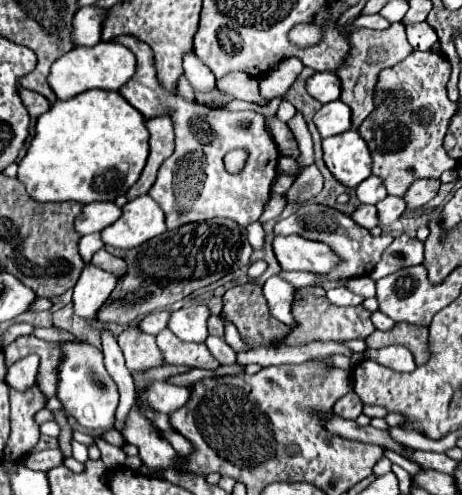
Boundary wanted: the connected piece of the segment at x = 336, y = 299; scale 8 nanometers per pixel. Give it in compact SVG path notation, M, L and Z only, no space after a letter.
M343 286L327 290L327 298L335 306L359 306L363 302L363 296L357 296L357 294L353 294L351 290L347 290Z

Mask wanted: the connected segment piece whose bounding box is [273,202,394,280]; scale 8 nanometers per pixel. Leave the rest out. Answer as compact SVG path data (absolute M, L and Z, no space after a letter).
M303 204L293 216L287 220L281 220L273 228L275 234L299 234L307 240L319 240L323 244L329 244L333 254L339 258L339 262L331 268L331 276L325 276L327 280L343 280L343 278L359 278L359 276L369 276L379 262L383 250L393 241L389 234L371 236L369 230L357 226L347 214L341 214L333 208L319 206L319 204Z

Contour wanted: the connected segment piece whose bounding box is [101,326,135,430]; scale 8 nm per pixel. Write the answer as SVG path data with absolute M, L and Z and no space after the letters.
M103 326L101 330L101 346L103 346L103 356L105 356L105 366L107 372L113 376L113 380L119 386L119 394L121 394L121 402L117 408L117 416L115 416L115 428L119 430L129 408L135 404L135 386L133 386L133 378L131 372L125 366L123 360L123 352L117 344L117 338L111 334L109 328Z

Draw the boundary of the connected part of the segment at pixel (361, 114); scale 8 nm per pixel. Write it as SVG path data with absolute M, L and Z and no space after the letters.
M398 22L394 23L394 28L389 28L385 32L369 30L369 28L357 28L355 32L349 34L349 54L345 58L345 66L337 68L337 76L341 82L341 100L351 108L351 128L357 130L361 122L371 114L373 110L373 88L377 82L377 74L381 68L395 66L397 62L405 60L411 52L411 44L407 42L404 26Z

